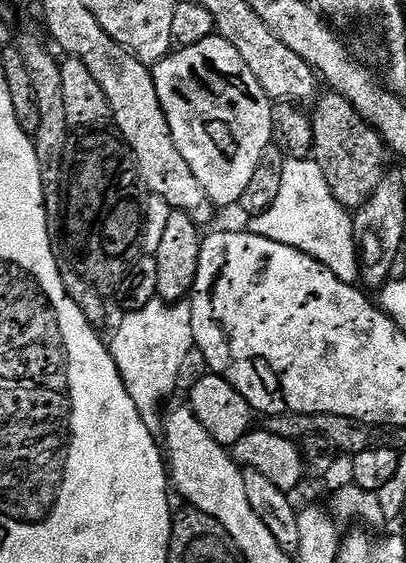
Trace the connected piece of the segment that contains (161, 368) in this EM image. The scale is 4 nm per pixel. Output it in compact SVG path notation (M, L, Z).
M156 298L144 305L144 309L121 317L122 324L119 325L114 340L109 340L108 343L110 355L116 361L116 369L132 401L136 401L136 409L140 409L140 417L150 431L158 433L164 427L161 403L179 390L178 380L184 357L195 348L190 303L183 301L172 304Z

